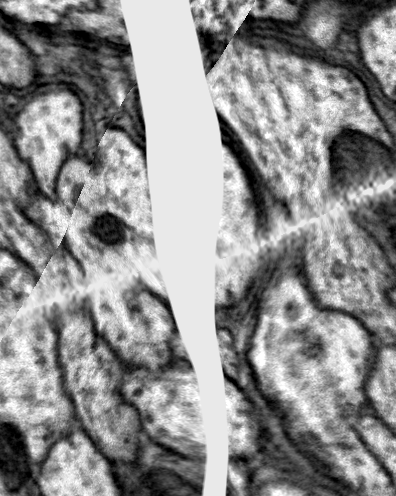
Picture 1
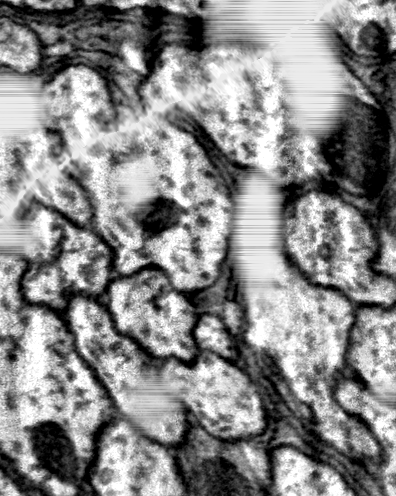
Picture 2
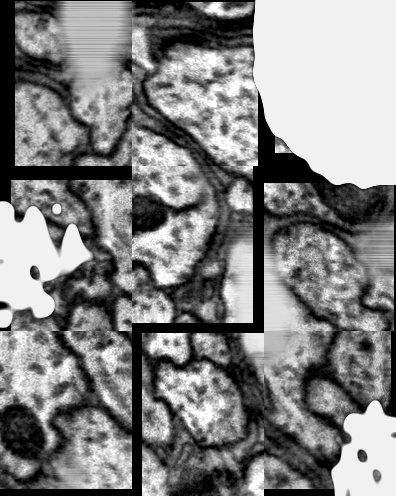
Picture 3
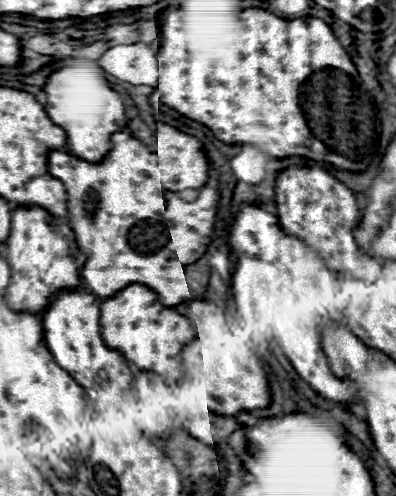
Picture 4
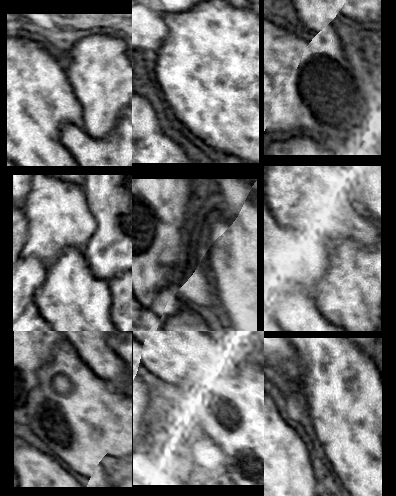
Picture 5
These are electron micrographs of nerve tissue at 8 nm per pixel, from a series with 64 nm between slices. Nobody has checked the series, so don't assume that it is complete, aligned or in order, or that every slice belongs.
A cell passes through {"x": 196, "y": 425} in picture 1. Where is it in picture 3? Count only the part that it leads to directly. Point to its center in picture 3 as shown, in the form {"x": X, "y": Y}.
{"x": 206, "y": 400}

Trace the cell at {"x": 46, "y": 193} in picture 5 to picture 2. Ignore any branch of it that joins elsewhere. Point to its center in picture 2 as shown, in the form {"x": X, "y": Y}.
{"x": 64, "y": 261}

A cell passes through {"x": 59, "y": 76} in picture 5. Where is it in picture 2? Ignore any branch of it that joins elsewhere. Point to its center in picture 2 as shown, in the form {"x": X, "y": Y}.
{"x": 15, "y": 151}

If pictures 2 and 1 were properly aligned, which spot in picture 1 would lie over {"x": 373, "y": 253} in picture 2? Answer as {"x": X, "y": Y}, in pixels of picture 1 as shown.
{"x": 384, "y": 276}

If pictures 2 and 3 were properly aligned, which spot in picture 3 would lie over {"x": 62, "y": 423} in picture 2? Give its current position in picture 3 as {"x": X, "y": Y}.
{"x": 38, "y": 415}

